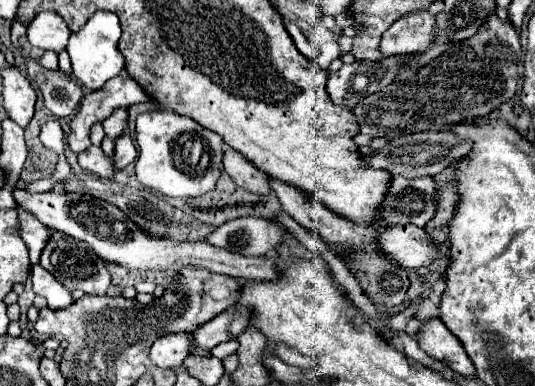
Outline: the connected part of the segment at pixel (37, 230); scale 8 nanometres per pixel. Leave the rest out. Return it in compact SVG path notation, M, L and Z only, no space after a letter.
M16 208L16 210L18 210L20 236L29 249L31 264L36 264L40 260L42 246L50 236L50 230L44 228L44 224L34 222L32 216L26 214L22 208Z

